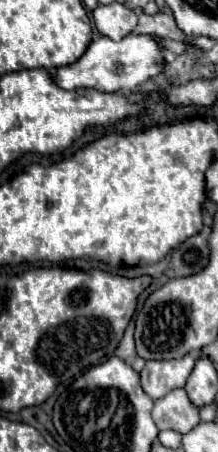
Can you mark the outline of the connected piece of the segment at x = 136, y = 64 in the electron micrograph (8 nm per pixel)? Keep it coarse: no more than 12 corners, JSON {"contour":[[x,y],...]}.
{"contour":[[149,35],[99,37],[53,69],[67,91],[129,93],[163,67]]}

